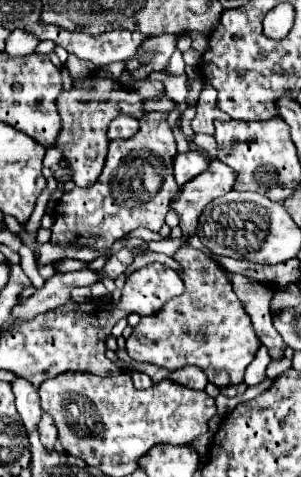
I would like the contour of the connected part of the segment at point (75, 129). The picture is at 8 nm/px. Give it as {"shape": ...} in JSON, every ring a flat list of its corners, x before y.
{"shape":[[66,89,60,93,56,105,62,117,62,129,60,135,56,137,56,143,52,143,52,147,62,149,68,169,72,171,72,181,78,187,90,187,104,167,108,151,106,131,110,121,120,115,132,115,134,119,142,119,146,113,144,101,78,101,72,97,72,91]]}

